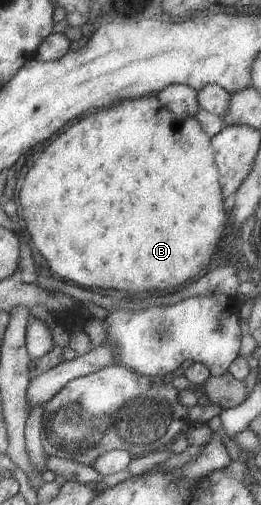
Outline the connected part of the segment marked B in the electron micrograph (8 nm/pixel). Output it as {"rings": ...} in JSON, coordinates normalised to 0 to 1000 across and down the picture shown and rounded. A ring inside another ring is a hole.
{"rings":[[[594,186],[452,200],[441,208],[364,222],[333,234],[307,234],[172,295],[172,305],[142,317],[142,325],[119,333],[77,370],[73,392],[92,430],[84,440],[107,455],[103,465],[176,513],[195,543],[226,547],[234,554],[291,560],[295,566],[479,574],[510,584],[563,574],[655,576],[728,550],[770,550],[785,543],[778,531],[801,523],[824,495],[851,491],[854,455],[877,426],[854,412],[858,390],[812,301],[805,273],[778,261],[762,242],[739,232],[709,234],[663,226],[663,220],[617,206]]]}

